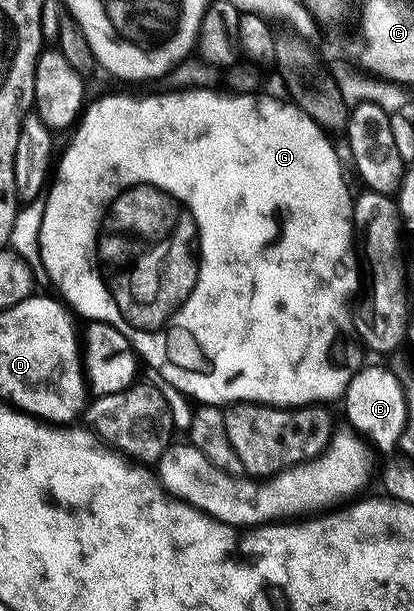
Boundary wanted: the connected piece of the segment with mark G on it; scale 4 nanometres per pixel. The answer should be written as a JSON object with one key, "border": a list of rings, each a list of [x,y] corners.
{"border":[[[164,89],[164,92],[162,92],[162,93],[161,93],[161,95],[104,95],[104,96],[102,96],[102,97],[101,97],[101,99],[96,99],[96,100],[94,100],[94,101],[93,101],[93,103],[92,103],[92,100],[91,100],[91,102],[89,102],[89,103],[88,103],[88,104],[87,104],[87,106],[85,106],[85,108],[84,108],[84,110],[83,110],[83,112],[82,112],[82,114],[81,114],[81,116],[80,116],[80,118],[79,118],[79,120],[78,120],[78,122],[77,122],[77,123],[76,123],[76,124],[75,124],[75,127],[74,127],[74,130],[73,130],[73,131],[72,131],[72,132],[71,132],[71,134],[72,134],[72,133],[73,133],[73,135],[72,135],[72,140],[70,140],[70,141],[69,141],[69,143],[68,143],[68,148],[66,148],[66,149],[65,149],[65,151],[64,151],[64,156],[62,156],[62,157],[61,157],[61,159],[60,159],[60,156],[59,156],[59,159],[58,159],[58,162],[57,162],[57,163],[56,163],[56,164],[55,164],[55,167],[54,167],[54,174],[53,174],[53,175],[52,175],[52,176],[51,176],[51,179],[50,179],[50,186],[49,186],[49,187],[48,187],[48,188],[47,188],[47,191],[46,191],[46,194],[45,194],[45,195],[44,195],[44,196],[43,196],[43,199],[42,199],[42,229],[41,229],[41,230],[40,230],[40,256],[41,256],[41,257],[42,257],[42,265],[43,265],[43,266],[44,266],[44,268],[45,268],[45,269],[46,269],[46,273],[47,273],[47,274],[48,274],[48,278],[47,278],[47,282],[48,282],[48,283],[49,283],[49,284],[51,284],[51,283],[53,283],[53,285],[54,285],[54,286],[56,286],[56,287],[57,287],[57,289],[58,289],[58,290],[60,290],[60,292],[58,292],[58,295],[59,295],[59,298],[60,298],[60,299],[61,299],[61,300],[63,300],[63,302],[64,302],[64,303],[65,303],[65,304],[67,304],[67,306],[68,306],[68,307],[69,307],[69,308],[71,308],[71,310],[72,310],[72,311],[73,311],[73,312],[75,312],[75,314],[76,314],[76,315],[77,315],[77,316],[80,316],[80,317],[83,317],[83,315],[85,315],[85,317],[86,317],[86,318],[85,318],[85,320],[88,320],[88,321],[91,321],[91,322],[94,322],[94,323],[109,323],[109,324],[110,324],[110,326],[112,326],[112,327],[113,327],[113,328],[114,328],[114,329],[118,329],[118,333],[122,333],[122,337],[126,337],[126,341],[130,341],[130,345],[131,345],[131,346],[132,346],[132,347],[133,347],[133,348],[134,348],[134,349],[135,349],[135,351],[136,351],[136,353],[137,353],[137,356],[139,356],[139,358],[140,358],[140,359],[141,359],[141,360],[143,360],[143,362],[144,362],[144,363],[145,363],[145,364],[147,364],[147,366],[148,366],[148,363],[149,363],[149,365],[150,365],[150,366],[152,366],[152,367],[153,367],[153,369],[154,369],[154,370],[156,370],[156,371],[157,371],[157,373],[158,373],[158,374],[160,374],[160,375],[161,375],[161,377],[162,377],[162,378],[164,378],[164,380],[163,380],[163,382],[164,382],[164,383],[165,383],[165,384],[167,384],[167,386],[169,386],[169,387],[173,387],[173,388],[174,388],[174,389],[178,389],[178,390],[179,390],[179,391],[181,391],[181,392],[182,392],[182,394],[183,394],[183,395],[187,395],[187,396],[188,396],[188,398],[189,398],[189,400],[192,400],[192,401],[195,401],[195,402],[196,402],[196,403],[197,403],[197,404],[200,404],[200,405],[231,405],[231,404],[233,404],[233,403],[243,403],[243,402],[245,402],[245,403],[266,403],[266,404],[268,404],[268,406],[270,406],[270,407],[306,407],[306,406],[309,406],[309,405],[328,405],[328,404],[331,404],[331,402],[330,402],[330,401],[331,401],[331,399],[336,399],[336,400],[339,400],[339,399],[340,399],[340,398],[341,398],[341,396],[343,396],[343,394],[344,394],[344,391],[345,391],[345,390],[346,390],[346,389],[347,389],[347,385],[348,385],[348,384],[349,384],[349,383],[350,383],[350,381],[351,381],[351,377],[352,377],[352,374],[353,374],[353,372],[354,372],[354,371],[356,371],[356,370],[357,370],[357,367],[358,367],[358,362],[357,362],[357,363],[356,363],[356,347],[355,347],[355,345],[354,345],[354,344],[352,344],[352,343],[348,343],[348,331],[347,331],[347,327],[348,327],[348,323],[347,323],[347,321],[346,321],[346,320],[344,320],[344,318],[346,318],[346,317],[347,317],[347,315],[348,315],[348,302],[350,302],[350,301],[351,301],[351,299],[352,299],[352,294],[354,294],[354,293],[355,293],[355,291],[356,291],[356,290],[358,290],[358,289],[359,289],[359,287],[360,287],[360,271],[359,271],[359,269],[358,269],[358,268],[356,268],[356,255],[355,255],[355,253],[354,253],[354,252],[352,252],[352,239],[353,239],[353,243],[354,243],[354,228],[353,228],[353,225],[352,225],[352,205],[353,205],[353,202],[354,202],[354,195],[353,195],[353,192],[351,192],[351,193],[350,193],[350,192],[348,192],[348,183],[347,183],[347,181],[346,181],[346,180],[344,180],[344,171],[343,171],[343,169],[342,169],[342,168],[340,168],[340,159],[339,159],[339,157],[338,157],[338,156],[336,156],[336,151],[335,151],[335,149],[334,149],[334,148],[332,148],[332,143],[331,143],[331,141],[330,141],[330,140],[328,140],[328,139],[327,139],[327,138],[329,138],[329,136],[328,136],[328,135],[327,135],[327,134],[326,134],[326,131],[325,131],[325,129],[324,129],[324,128],[322,128],[322,127],[319,127],[319,126],[318,126],[318,124],[316,124],[316,123],[315,123],[315,122],[314,122],[314,121],[313,121],[313,119],[311,119],[311,117],[309,117],[309,116],[308,116],[308,114],[306,114],[306,113],[305,113],[305,112],[304,112],[304,111],[303,111],[303,109],[301,109],[301,108],[300,108],[300,107],[297,107],[297,106],[296,106],[296,104],[295,104],[295,103],[293,103],[293,102],[291,102],[291,101],[285,101],[285,100],[284,100],[284,99],[283,99],[283,98],[281,98],[281,99],[282,99],[282,100],[280,100],[280,99],[271,99],[271,97],[270,97],[270,96],[268,96],[268,95],[264,95],[264,94],[265,94],[265,93],[253,93],[253,94],[251,94],[251,95],[242,95],[242,94],[239,94],[239,93],[227,93],[227,94],[228,94],[228,95],[223,95],[223,93],[222,93],[222,92],[223,92],[223,90],[220,90],[220,89],[209,89],[209,90],[207,90],[207,91],[182,91],[182,90],[179,90],[179,89]]]}

